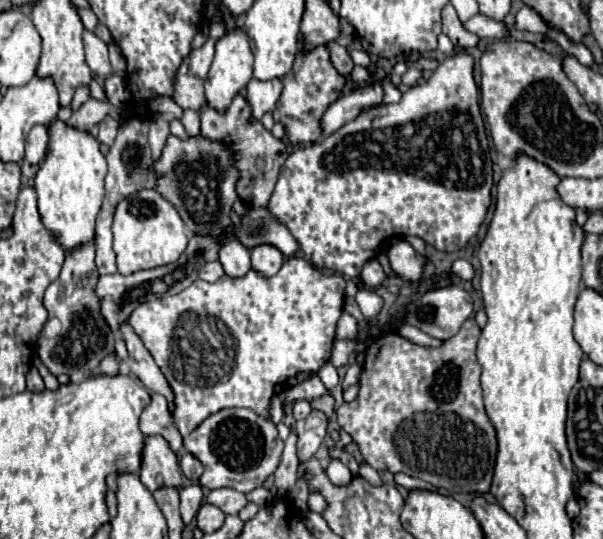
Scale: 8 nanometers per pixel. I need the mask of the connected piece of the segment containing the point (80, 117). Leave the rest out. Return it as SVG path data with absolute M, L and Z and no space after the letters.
M90 98L86 104L80 106L78 112L72 114L72 118L66 122L68 126L76 128L76 130L92 130L104 116L108 114L108 102L100 102L100 100L94 100Z

